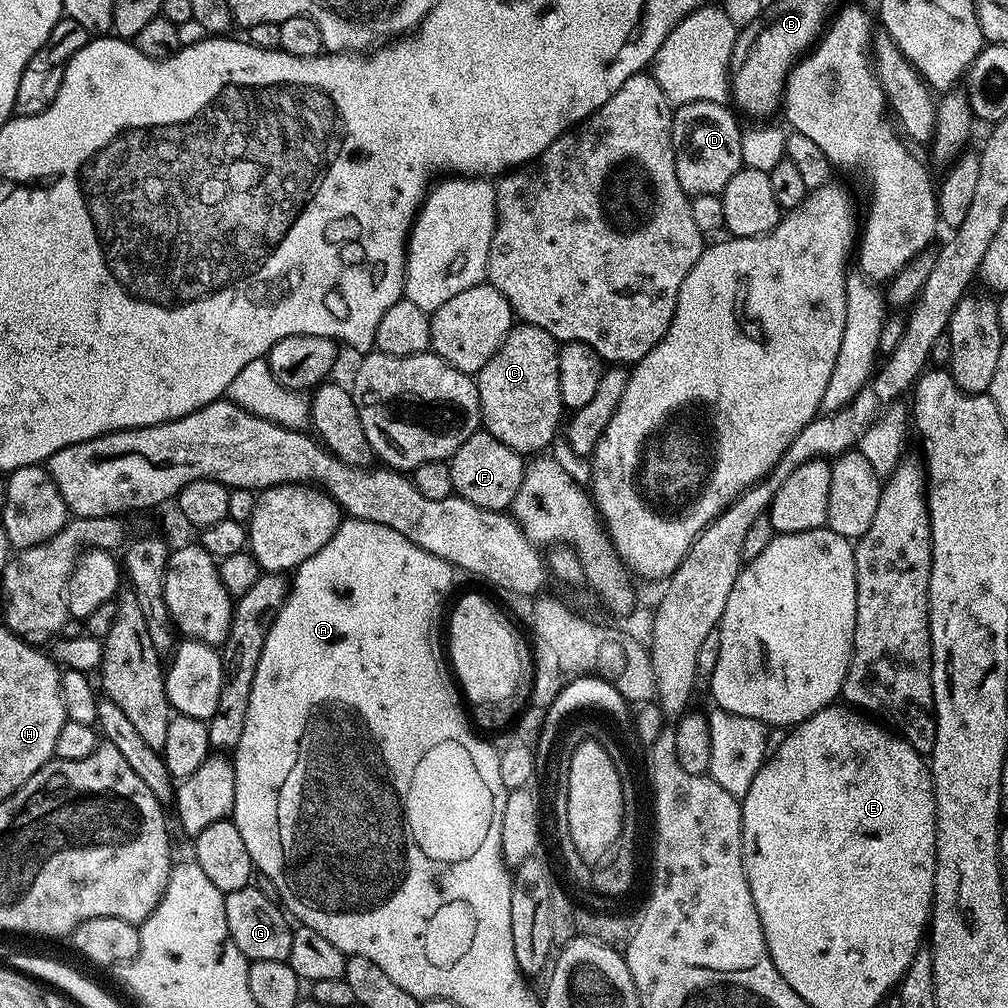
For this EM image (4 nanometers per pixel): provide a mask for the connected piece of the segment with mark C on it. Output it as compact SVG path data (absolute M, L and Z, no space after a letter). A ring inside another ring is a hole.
M517 323L512 331L504 340L504 345L500 347L494 354L494 358L490 358L490 362L486 362L486 366L482 366L480 372L475 373L476 389L478 390L478 398L480 399L480 423L483 431L494 434L494 438L498 438L498 442L506 442L506 446L510 446L510 450L521 454L529 454L528 452L536 452L532 454L540 454L544 447L551 445L557 439L558 433L562 428L562 416L560 420L560 412L562 413L562 405L560 402L560 391L558 390L558 354L560 353L560 344L550 334L546 334L546 330L542 330L533 324Z

